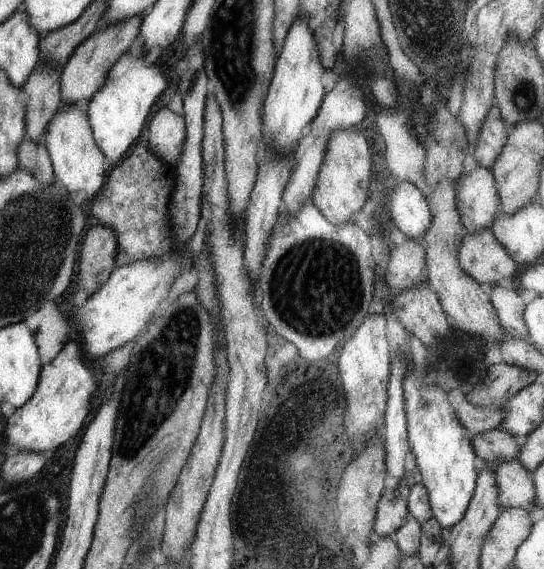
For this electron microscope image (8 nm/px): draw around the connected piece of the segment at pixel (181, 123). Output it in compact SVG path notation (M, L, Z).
M162 108L150 121L145 138L150 149L173 167L182 158L186 134L185 119L168 108Z

